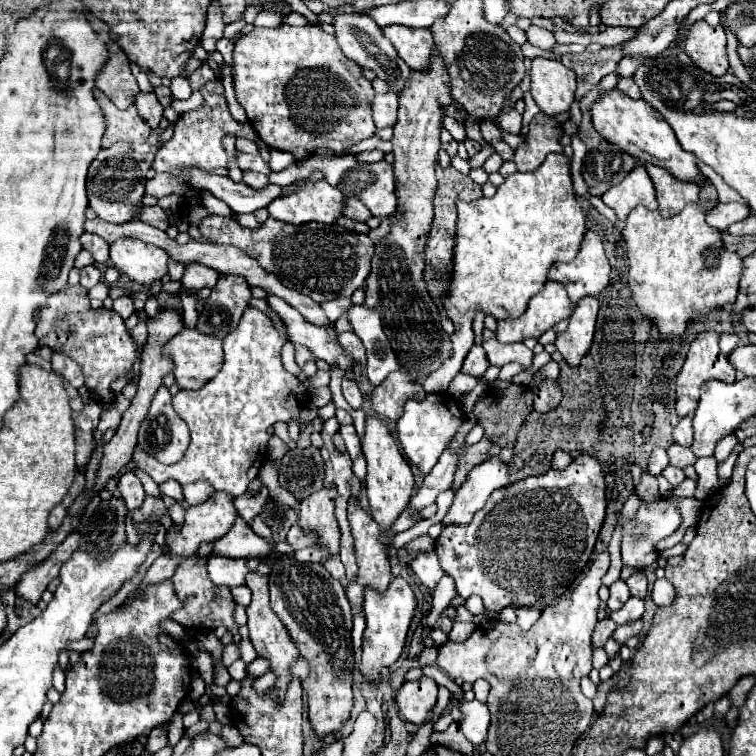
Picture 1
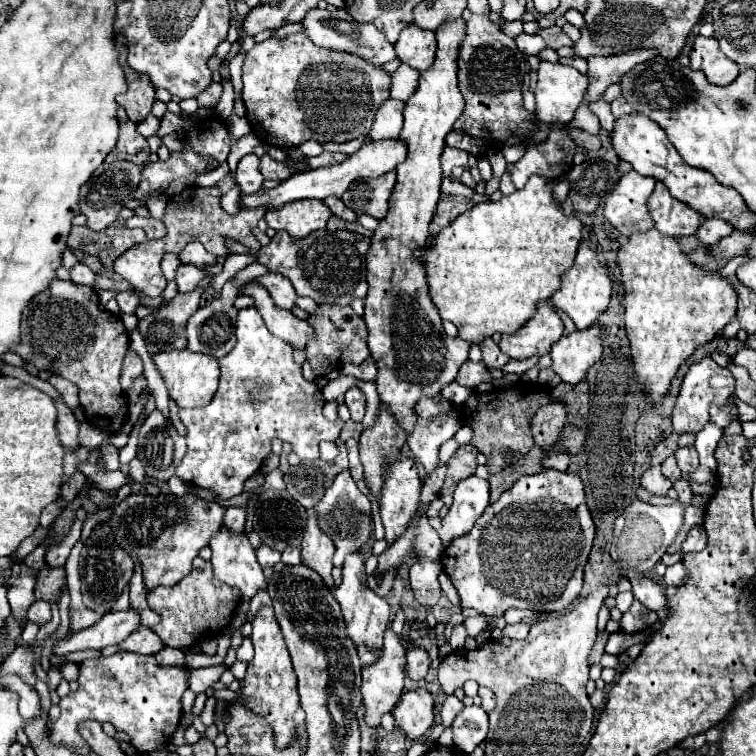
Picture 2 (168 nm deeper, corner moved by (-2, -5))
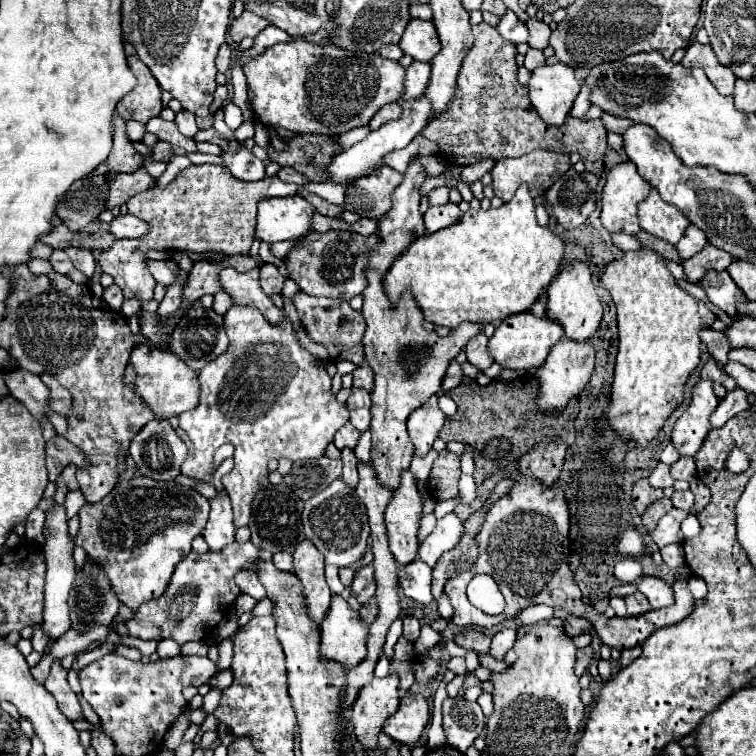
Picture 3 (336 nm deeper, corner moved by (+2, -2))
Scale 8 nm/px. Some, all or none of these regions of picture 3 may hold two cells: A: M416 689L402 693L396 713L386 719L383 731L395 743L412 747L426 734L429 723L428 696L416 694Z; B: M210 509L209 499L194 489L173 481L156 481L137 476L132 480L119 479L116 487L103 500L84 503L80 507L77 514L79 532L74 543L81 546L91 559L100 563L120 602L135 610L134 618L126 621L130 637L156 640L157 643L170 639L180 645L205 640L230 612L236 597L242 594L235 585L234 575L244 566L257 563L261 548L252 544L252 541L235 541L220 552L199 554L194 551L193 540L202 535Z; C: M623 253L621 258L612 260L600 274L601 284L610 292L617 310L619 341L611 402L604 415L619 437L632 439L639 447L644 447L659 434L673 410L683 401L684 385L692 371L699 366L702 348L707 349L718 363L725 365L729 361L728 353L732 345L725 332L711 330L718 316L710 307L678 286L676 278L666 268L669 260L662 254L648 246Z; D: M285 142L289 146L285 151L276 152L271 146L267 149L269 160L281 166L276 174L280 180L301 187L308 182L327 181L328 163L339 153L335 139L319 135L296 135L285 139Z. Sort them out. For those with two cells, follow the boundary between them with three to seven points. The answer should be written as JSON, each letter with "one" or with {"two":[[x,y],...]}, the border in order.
{"A":"one","B":{"two":[[192,548],[175,566],[165,589],[157,597],[145,601],[135,610]]},"C":{"two":[[710,328],[705,327],[699,333],[703,347]]},"D":{"two":[[281,167],[285,165],[291,166],[309,181]]}}

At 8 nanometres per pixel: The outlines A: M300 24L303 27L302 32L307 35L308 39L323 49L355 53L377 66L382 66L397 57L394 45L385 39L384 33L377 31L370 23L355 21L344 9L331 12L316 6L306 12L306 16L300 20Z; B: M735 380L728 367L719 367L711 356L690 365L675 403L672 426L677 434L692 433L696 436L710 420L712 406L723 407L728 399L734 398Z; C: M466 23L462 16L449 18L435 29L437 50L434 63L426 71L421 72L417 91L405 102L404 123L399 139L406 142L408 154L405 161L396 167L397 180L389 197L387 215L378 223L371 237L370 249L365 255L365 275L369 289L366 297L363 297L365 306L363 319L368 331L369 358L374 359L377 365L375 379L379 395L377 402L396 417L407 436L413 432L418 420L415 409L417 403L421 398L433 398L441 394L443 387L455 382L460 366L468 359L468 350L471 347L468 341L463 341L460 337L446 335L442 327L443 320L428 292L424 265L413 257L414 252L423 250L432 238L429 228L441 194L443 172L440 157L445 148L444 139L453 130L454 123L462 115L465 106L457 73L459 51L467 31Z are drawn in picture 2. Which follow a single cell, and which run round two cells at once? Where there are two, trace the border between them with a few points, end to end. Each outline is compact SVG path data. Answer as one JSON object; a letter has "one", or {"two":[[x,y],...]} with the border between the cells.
{"A":"one","B":"one","C":"one"}

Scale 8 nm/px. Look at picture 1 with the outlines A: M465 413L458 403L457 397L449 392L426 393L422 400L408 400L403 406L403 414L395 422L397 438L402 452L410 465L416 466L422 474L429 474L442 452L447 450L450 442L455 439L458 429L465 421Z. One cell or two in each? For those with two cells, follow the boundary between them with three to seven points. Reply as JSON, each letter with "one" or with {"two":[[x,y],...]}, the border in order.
{"A":"one"}

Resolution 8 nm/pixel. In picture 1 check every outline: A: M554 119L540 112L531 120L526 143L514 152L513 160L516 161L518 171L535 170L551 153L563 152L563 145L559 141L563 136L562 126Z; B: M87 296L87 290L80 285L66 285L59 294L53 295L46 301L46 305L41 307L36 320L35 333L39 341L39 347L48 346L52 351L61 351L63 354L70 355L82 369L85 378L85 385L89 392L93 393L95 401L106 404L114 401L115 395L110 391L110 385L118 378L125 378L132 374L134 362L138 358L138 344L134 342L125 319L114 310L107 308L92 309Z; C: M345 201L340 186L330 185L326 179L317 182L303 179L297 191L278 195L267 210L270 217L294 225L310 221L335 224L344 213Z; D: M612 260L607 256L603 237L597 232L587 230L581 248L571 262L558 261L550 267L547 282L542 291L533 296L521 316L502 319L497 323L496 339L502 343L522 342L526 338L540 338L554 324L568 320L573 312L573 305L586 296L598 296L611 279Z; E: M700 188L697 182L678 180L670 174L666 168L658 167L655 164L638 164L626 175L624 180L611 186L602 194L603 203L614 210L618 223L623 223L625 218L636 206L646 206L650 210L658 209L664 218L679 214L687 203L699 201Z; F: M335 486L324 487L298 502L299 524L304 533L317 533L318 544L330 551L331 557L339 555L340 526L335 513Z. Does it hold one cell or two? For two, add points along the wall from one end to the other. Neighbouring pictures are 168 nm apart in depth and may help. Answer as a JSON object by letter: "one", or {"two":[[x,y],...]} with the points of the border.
{"A":"one","B":"one","C":"one","D":{"two":[[547,279],[559,281],[573,304]]},"E":{"two":[[643,164],[654,186],[657,208]]},"F":"one"}

